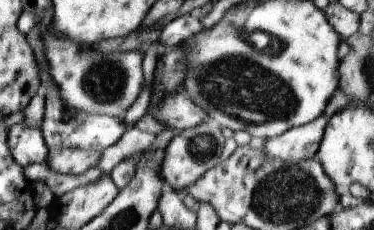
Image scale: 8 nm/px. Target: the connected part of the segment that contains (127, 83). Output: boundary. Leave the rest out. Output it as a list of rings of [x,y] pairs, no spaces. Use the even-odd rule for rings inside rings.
[[[37,21],[37,27],[44,44],[43,51],[51,81],[59,90],[65,105],[76,112],[108,115],[122,120],[126,110],[144,88],[143,54],[136,51],[103,53],[91,49],[86,43],[75,43],[64,39],[62,35],[56,35],[55,28],[50,28],[50,24]]]

